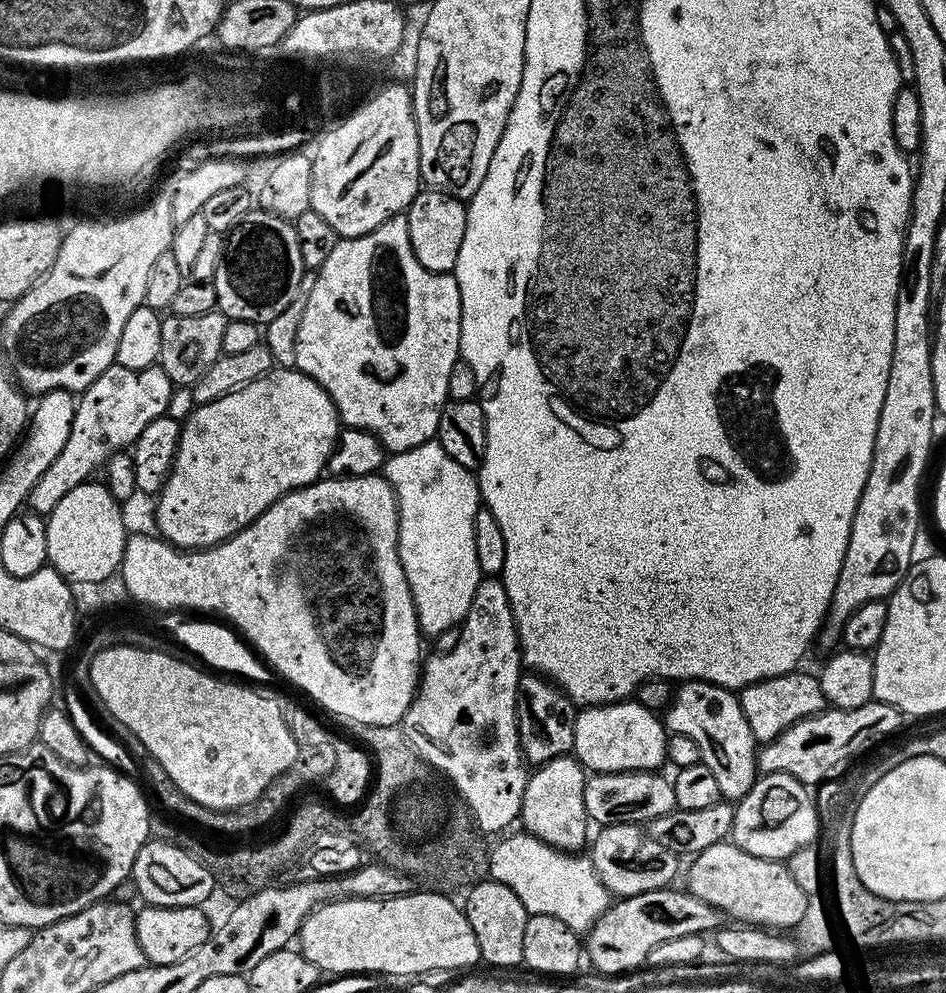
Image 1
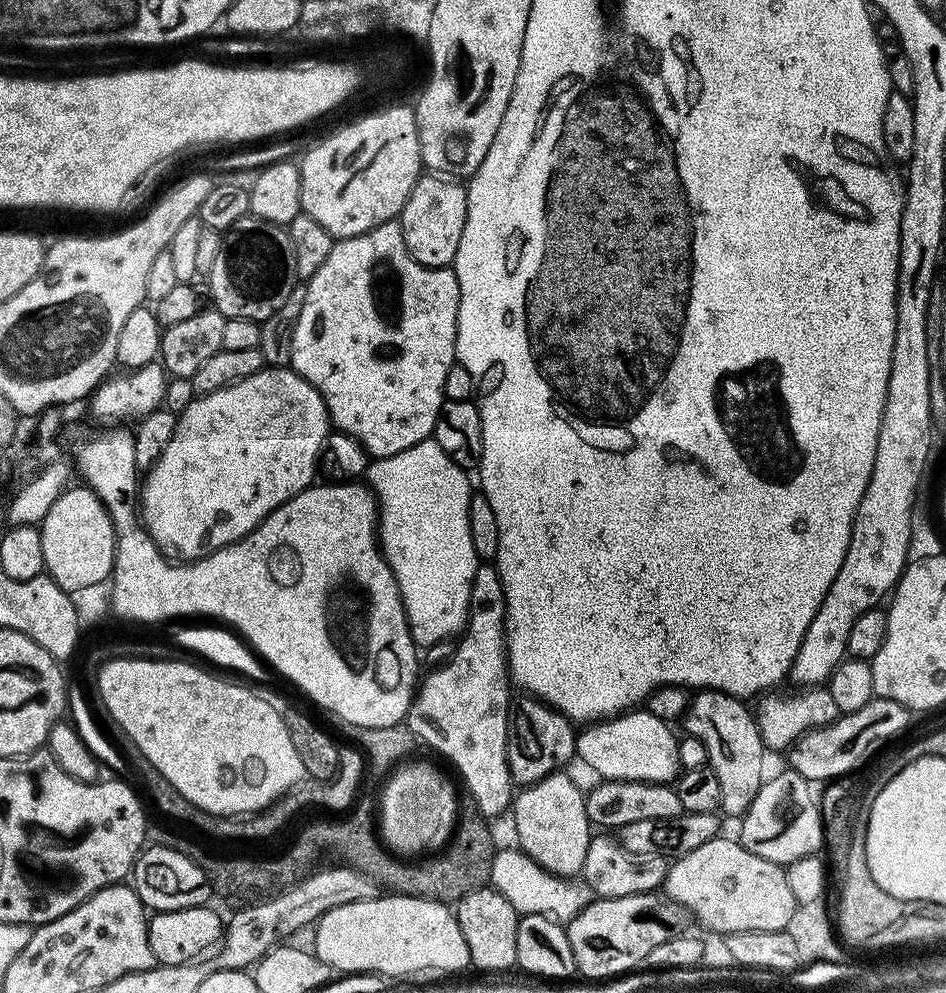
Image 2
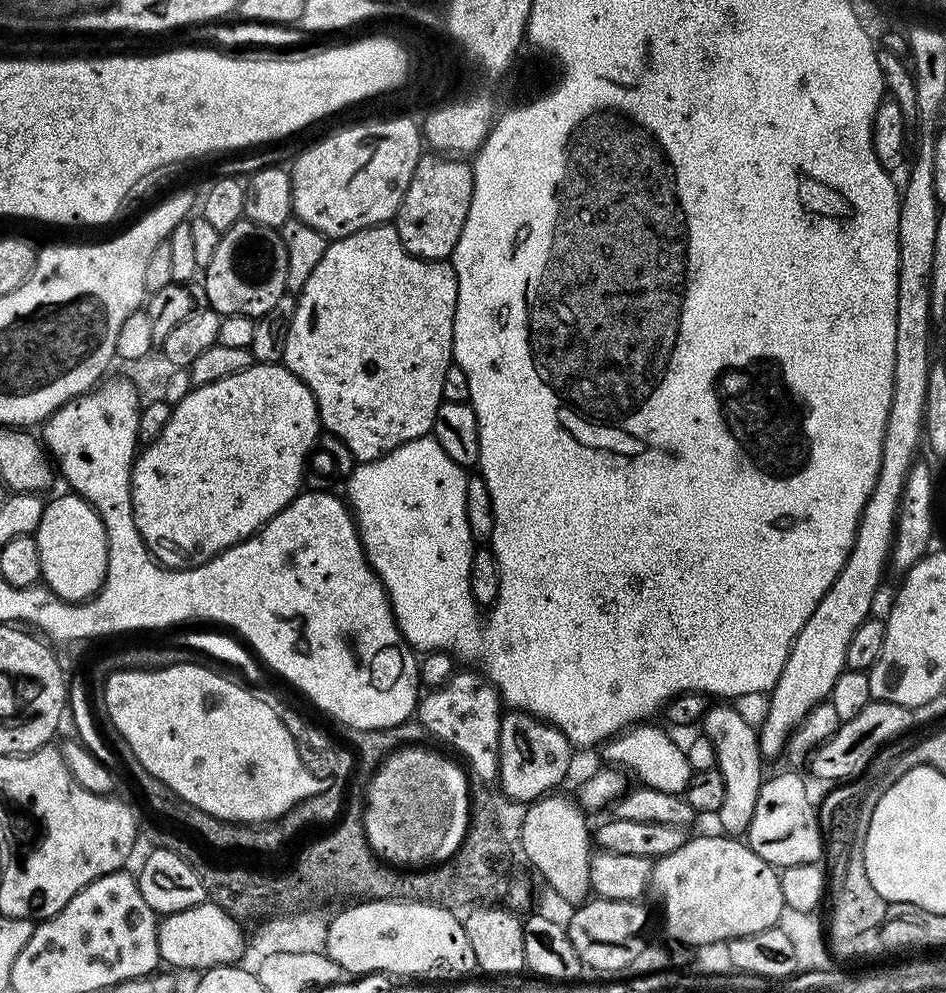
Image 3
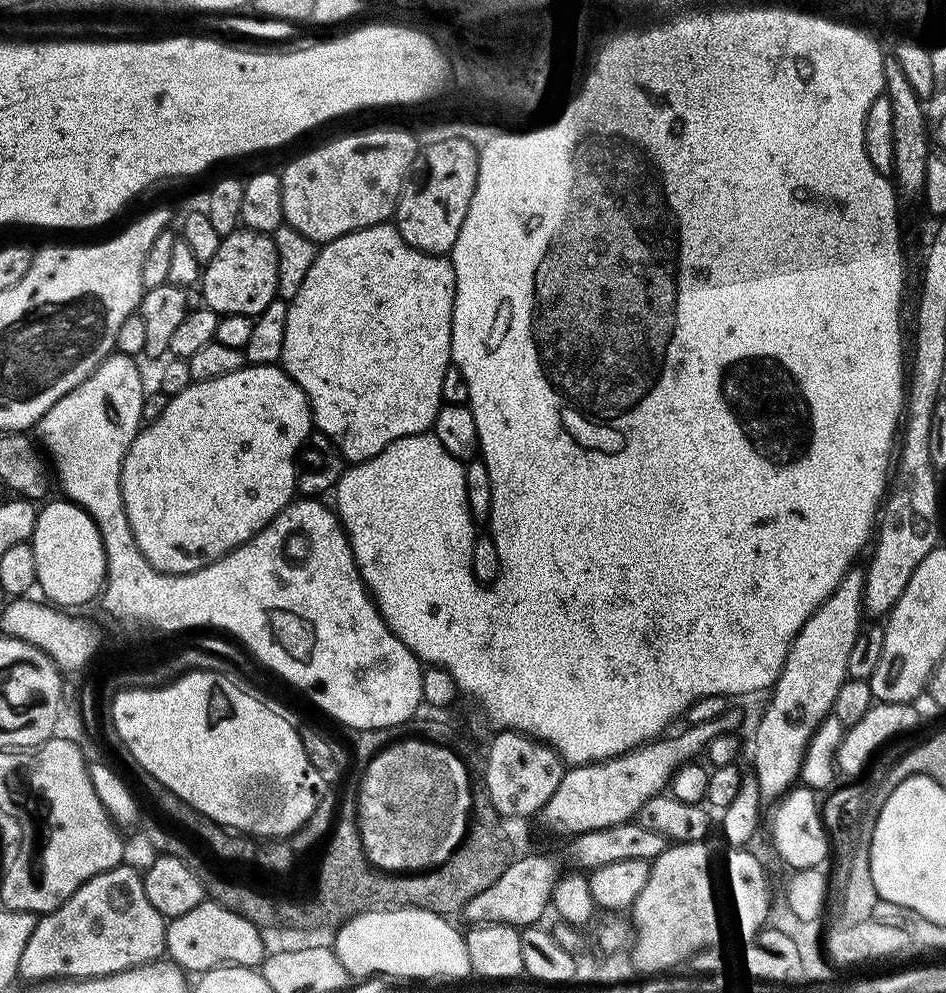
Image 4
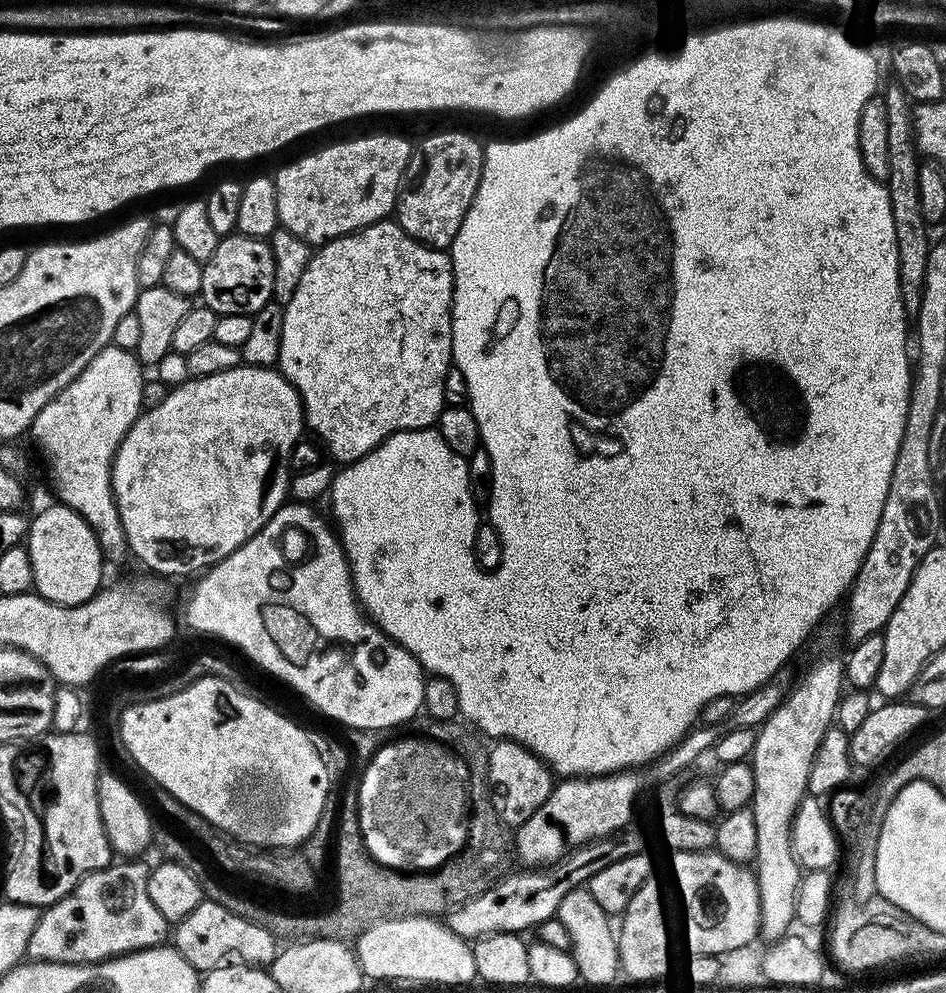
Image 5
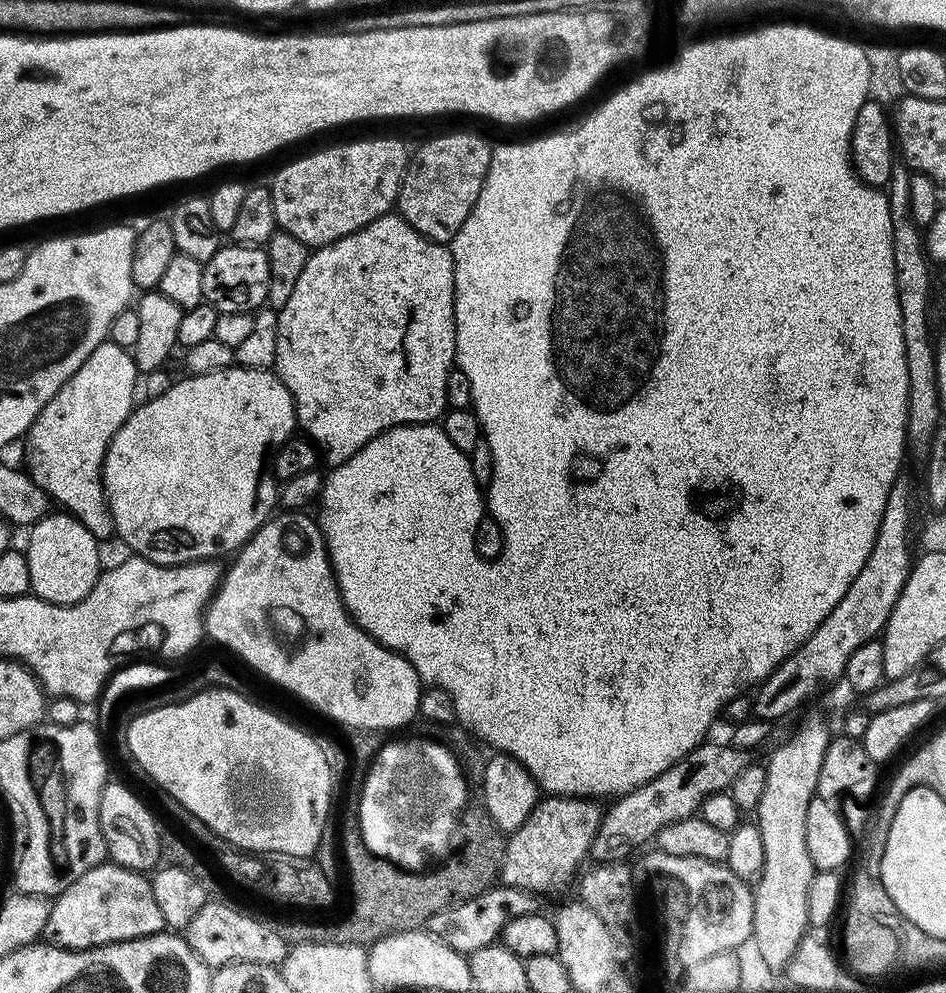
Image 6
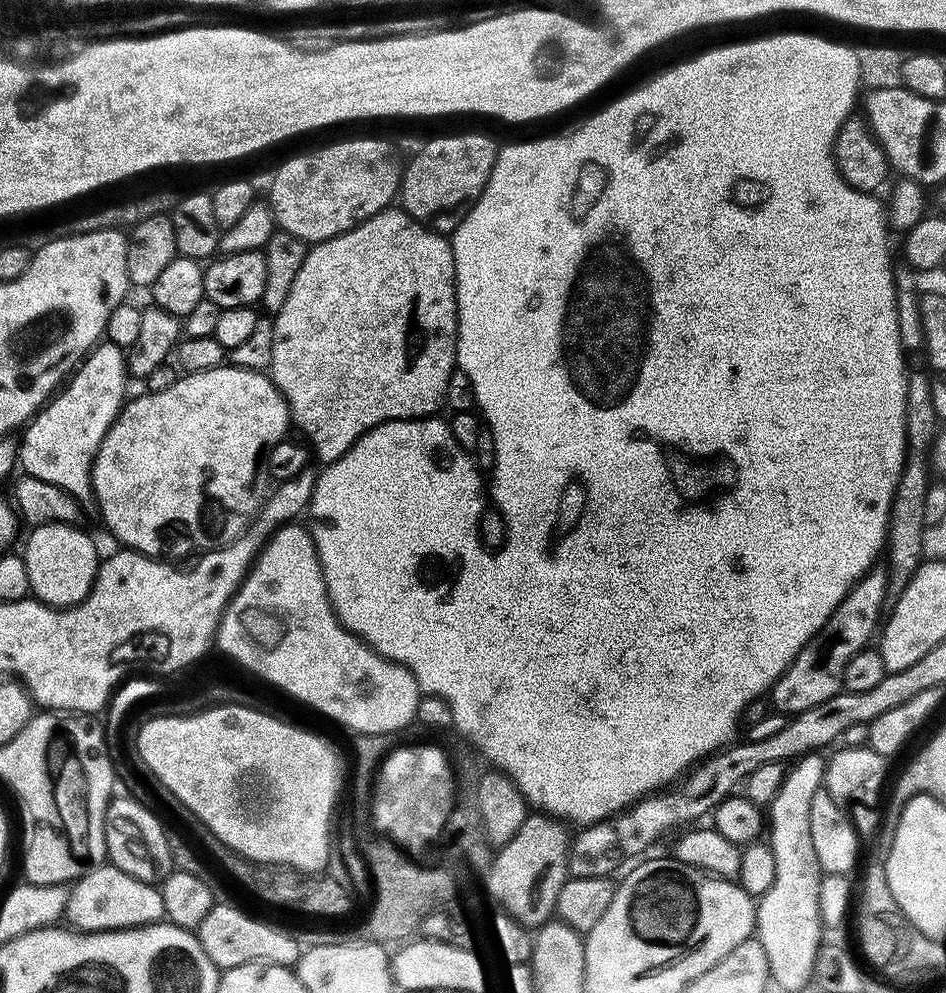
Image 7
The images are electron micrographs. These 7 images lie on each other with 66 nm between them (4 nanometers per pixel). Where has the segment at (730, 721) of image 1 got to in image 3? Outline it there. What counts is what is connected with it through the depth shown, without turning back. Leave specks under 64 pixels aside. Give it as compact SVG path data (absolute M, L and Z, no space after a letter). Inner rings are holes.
M716 702L709 707L702 719L702 732L712 741L714 750L716 751L716 768L722 774L724 785L726 786L726 798L722 798L722 806L718 813L718 819L725 833L728 834L744 834L747 833L752 819L754 818L755 807L758 806L758 794L760 788L765 782L766 771L760 763L762 757L760 755L760 737L754 724L751 724L742 713L736 708L731 708L731 703Z

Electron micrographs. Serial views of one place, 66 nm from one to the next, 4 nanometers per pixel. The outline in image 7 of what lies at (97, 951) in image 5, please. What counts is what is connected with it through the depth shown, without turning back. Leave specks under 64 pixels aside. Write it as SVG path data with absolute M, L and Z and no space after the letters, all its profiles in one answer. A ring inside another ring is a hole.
M111 862L91 868L71 885L64 916L77 932L140 928L143 924L158 924L165 919L159 887L155 883L134 878L134 874L126 874L126 870L118 870Z

